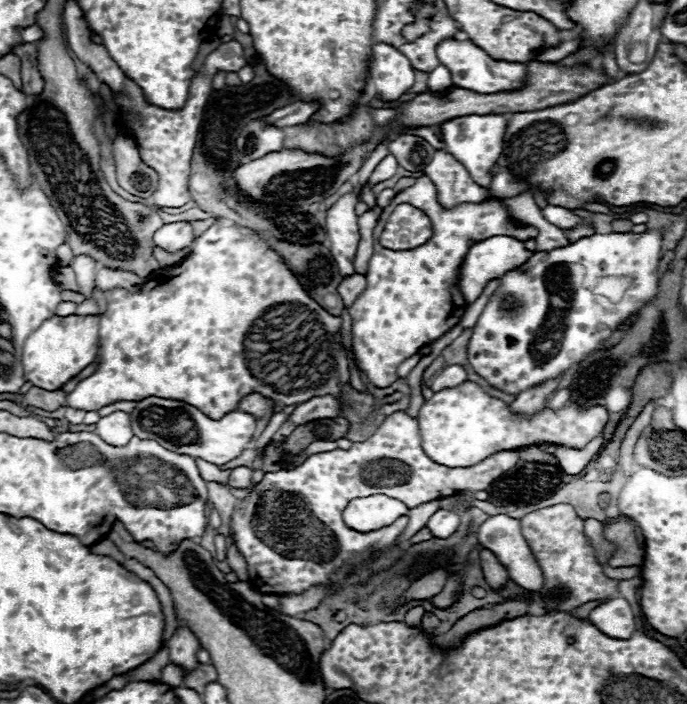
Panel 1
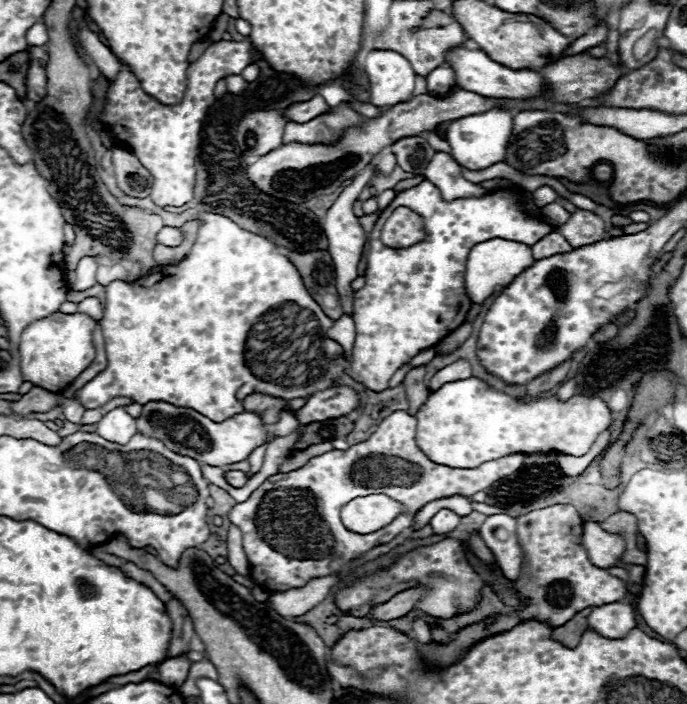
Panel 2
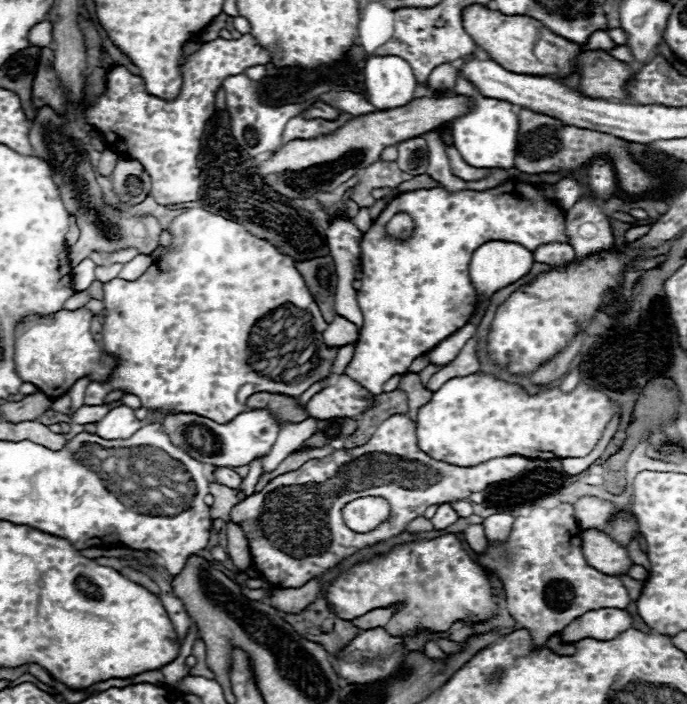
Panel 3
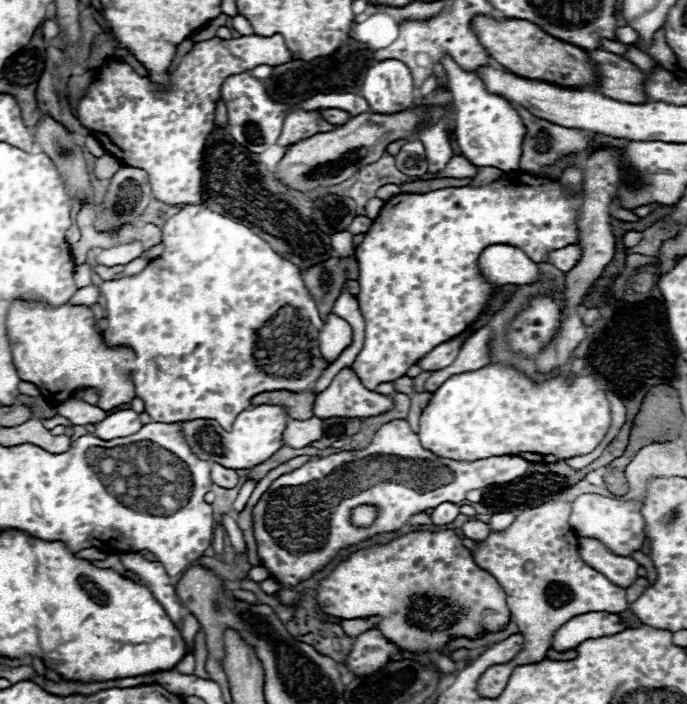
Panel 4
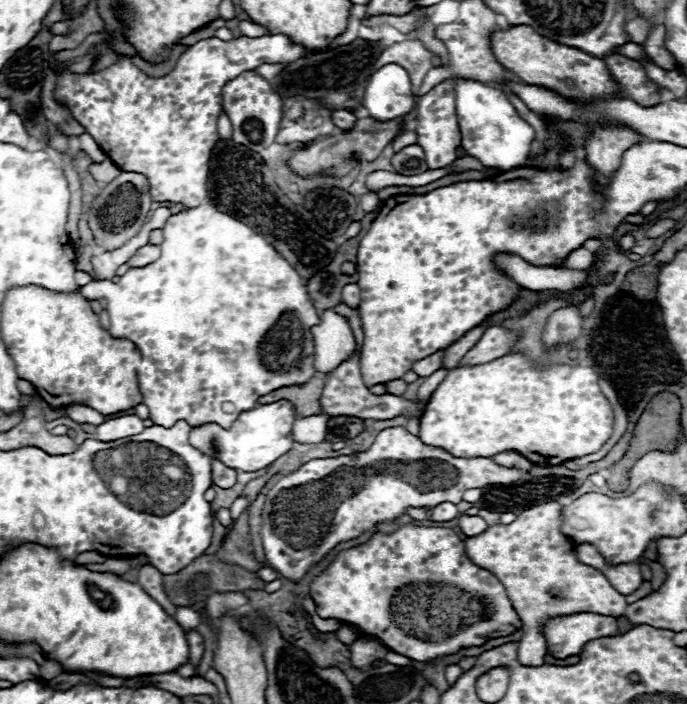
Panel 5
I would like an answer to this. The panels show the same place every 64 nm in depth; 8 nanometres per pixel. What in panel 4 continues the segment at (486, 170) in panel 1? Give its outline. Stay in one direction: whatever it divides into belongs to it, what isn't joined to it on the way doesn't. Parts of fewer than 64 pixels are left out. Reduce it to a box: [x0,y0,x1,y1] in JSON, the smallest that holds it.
[442,58,526,172]

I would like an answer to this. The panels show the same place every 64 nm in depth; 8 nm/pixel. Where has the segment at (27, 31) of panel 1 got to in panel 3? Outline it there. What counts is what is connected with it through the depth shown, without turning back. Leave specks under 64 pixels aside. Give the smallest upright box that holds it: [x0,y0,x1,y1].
[28,20,52,46]

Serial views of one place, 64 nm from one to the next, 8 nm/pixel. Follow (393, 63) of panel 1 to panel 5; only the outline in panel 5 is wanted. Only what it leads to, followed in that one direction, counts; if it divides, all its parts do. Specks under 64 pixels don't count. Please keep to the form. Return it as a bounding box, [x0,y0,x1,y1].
[362,64,414,120]

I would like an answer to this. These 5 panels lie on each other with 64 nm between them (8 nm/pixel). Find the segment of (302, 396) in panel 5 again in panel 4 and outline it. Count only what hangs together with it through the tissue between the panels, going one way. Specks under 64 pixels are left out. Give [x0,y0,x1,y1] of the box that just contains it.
[252,390,314,420]

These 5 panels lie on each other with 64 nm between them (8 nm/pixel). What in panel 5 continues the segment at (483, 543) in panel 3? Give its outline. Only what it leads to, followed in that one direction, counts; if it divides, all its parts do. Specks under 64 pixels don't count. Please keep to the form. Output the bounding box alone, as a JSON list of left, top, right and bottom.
[460,516,488,536]

